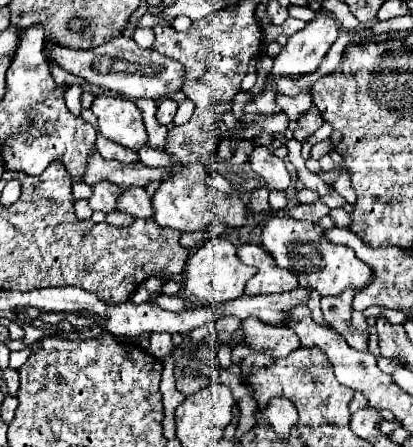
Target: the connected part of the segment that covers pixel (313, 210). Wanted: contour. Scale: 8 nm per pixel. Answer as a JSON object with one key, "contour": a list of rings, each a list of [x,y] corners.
{"contour":[[[314,202],[314,204],[296,204],[292,208],[288,208],[288,216],[296,218],[296,220],[308,220],[308,222],[318,222],[322,216],[328,216],[330,208],[322,202]]]}

